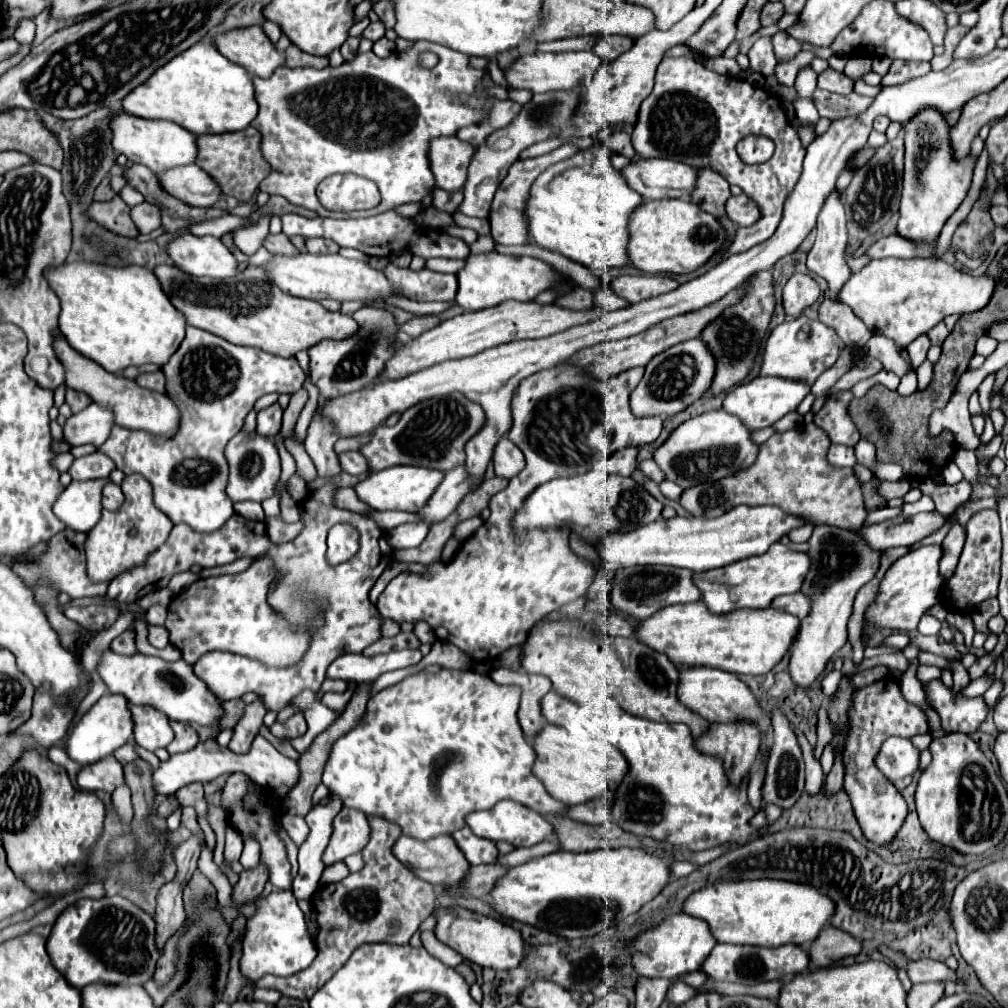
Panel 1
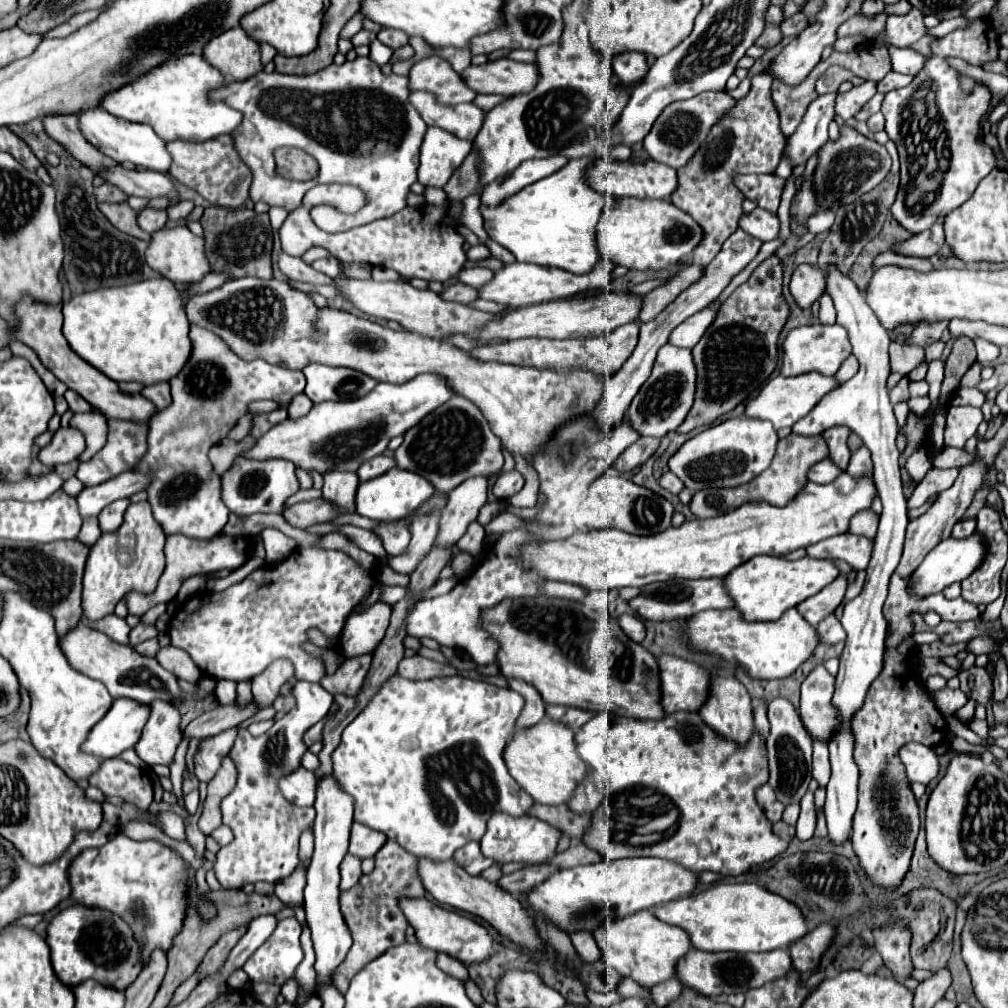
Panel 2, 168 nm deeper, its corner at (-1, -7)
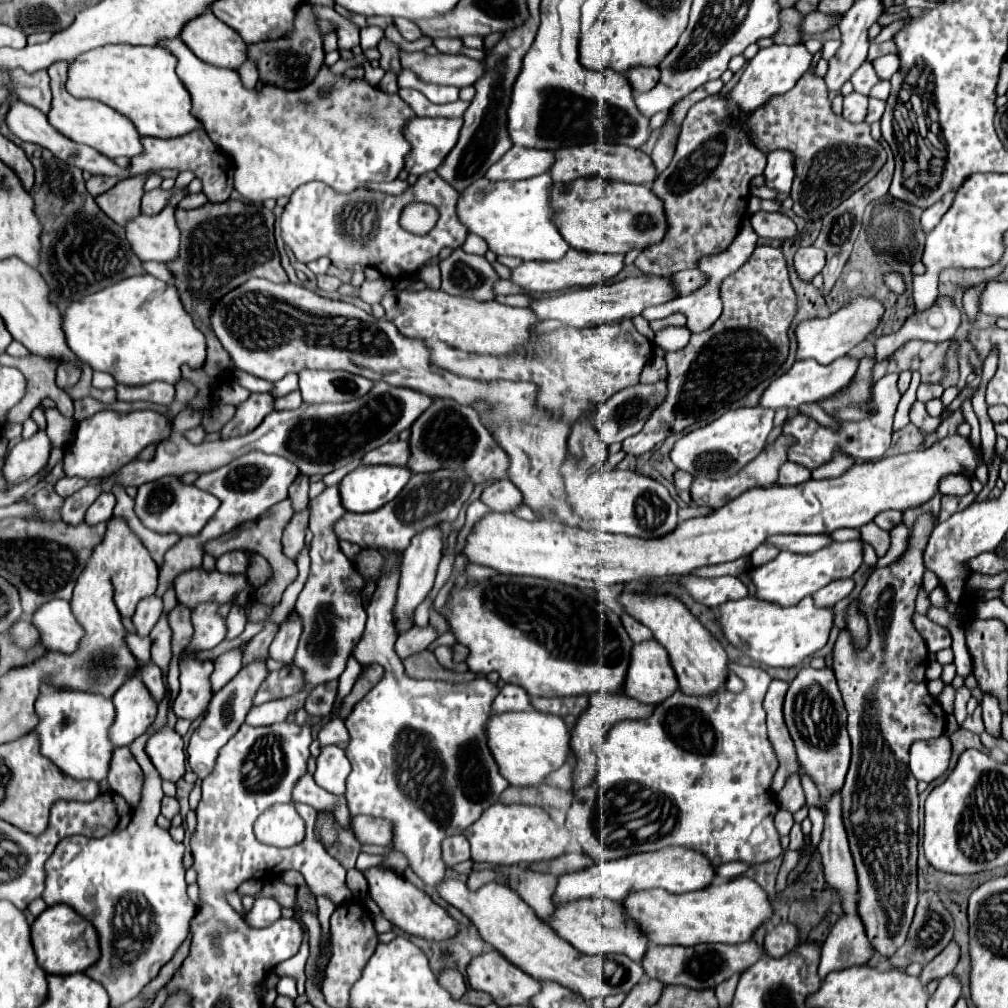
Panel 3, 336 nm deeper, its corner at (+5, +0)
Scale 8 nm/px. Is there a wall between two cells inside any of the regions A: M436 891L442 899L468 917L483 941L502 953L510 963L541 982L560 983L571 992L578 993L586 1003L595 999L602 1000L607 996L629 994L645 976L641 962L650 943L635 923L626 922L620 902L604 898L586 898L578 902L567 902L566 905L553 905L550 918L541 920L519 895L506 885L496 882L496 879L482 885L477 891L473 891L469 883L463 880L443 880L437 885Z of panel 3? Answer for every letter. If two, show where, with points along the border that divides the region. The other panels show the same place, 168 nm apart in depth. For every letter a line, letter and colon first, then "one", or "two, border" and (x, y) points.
A: two, border (544, 920), (557, 934), (584, 954), (624, 953), (629, 958), (640, 962)

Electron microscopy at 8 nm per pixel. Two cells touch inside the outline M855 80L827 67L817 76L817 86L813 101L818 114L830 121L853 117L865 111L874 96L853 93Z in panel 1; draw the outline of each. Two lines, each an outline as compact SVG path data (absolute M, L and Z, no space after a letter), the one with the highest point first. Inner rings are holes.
M830 66L817 76L818 88L837 95L849 95L853 92L854 84L854 78L846 76L844 72L839 73Z
M817 88L813 93L813 101L818 114L830 121L837 121L846 117L853 117L865 111L873 102L874 96L862 96L856 93L837 95Z

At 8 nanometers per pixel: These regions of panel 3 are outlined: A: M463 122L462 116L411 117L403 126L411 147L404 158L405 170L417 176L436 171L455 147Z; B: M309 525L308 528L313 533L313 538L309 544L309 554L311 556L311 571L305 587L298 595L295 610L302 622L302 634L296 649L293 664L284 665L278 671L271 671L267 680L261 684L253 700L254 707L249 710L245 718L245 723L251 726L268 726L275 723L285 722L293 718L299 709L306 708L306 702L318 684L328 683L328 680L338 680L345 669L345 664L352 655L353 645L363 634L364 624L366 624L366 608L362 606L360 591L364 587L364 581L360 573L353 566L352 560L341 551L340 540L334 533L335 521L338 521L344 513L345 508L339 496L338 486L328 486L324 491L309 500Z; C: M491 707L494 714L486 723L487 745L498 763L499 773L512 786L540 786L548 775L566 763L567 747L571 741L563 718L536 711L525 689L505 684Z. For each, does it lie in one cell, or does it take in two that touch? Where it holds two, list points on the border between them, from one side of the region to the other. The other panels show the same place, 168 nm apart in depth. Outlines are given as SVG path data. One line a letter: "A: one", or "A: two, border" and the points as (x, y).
A: one
B: two, border (291, 664), (302, 672), (301, 688), (286, 697), (254, 705)
C: two, border (532, 709), (513, 711), (494, 714)

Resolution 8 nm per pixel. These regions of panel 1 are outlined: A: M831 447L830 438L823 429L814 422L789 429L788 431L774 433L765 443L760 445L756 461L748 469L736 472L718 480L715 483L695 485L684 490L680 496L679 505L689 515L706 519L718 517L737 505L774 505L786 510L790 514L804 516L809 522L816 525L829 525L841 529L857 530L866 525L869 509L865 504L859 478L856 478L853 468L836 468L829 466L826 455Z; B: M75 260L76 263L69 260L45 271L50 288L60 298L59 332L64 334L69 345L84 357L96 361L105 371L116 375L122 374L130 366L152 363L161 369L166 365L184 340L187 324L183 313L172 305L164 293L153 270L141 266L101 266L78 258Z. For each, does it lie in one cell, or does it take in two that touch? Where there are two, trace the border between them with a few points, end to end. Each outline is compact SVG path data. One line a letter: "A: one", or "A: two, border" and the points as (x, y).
A: one
B: one

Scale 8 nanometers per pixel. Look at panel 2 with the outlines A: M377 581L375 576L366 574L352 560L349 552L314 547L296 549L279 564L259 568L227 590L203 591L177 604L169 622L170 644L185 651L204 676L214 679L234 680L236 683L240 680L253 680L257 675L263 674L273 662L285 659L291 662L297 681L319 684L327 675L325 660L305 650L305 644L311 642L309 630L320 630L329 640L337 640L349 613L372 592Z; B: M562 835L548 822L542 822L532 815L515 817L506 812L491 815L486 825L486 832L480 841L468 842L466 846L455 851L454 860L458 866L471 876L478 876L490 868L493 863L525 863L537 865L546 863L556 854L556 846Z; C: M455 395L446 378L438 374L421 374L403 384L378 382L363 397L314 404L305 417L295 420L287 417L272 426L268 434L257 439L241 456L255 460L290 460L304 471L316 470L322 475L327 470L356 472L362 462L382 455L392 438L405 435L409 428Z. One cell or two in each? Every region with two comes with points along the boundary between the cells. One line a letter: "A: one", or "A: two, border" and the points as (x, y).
A: one
B: two, border (479, 841), (480, 851), (494, 862)
C: one

